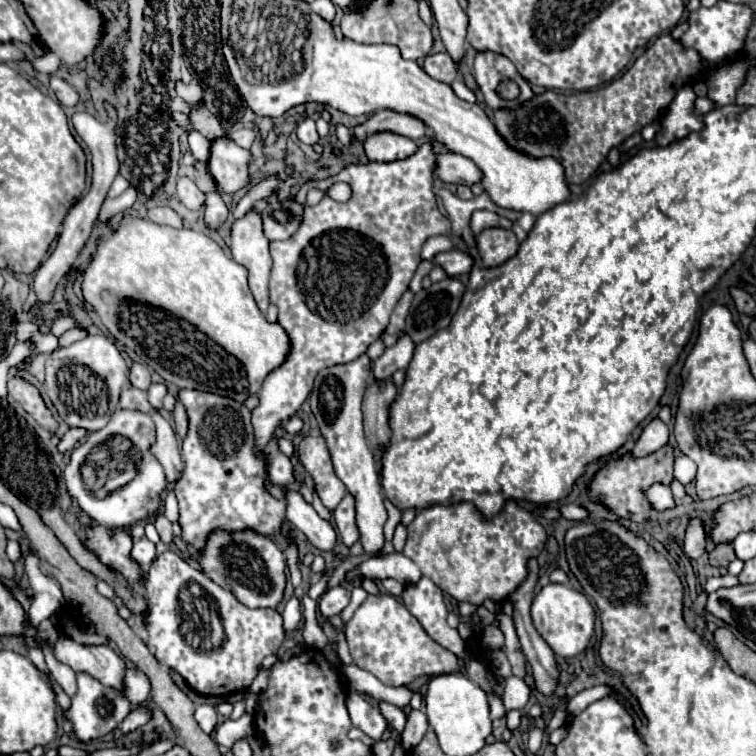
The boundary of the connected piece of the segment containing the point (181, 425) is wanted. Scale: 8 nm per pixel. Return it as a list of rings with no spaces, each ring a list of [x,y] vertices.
[[[179,401],[175,403],[175,409],[173,409],[173,421],[175,421],[177,435],[183,439],[185,433],[187,433],[187,413],[185,413],[185,407]]]

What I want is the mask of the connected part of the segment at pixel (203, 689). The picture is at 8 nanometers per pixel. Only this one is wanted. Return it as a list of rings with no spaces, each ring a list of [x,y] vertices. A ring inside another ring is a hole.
[[[173,551],[161,553],[149,567],[145,575],[145,599],[147,613],[143,615],[143,629],[147,633],[147,647],[153,651],[155,659],[165,667],[177,671],[193,691],[201,695],[229,697],[237,691],[247,691],[257,669],[267,655],[275,655],[281,647],[283,619],[275,609],[249,609],[235,599],[235,595],[217,583],[213,583],[203,571],[191,567],[185,559]]]

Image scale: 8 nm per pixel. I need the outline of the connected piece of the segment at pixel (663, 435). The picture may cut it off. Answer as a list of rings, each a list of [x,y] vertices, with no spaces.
[[[655,417],[655,419],[643,429],[643,433],[641,433],[637,445],[631,449],[631,453],[633,453],[635,457],[651,455],[653,451],[657,451],[657,449],[661,449],[663,445],[667,445],[667,439],[669,439],[669,429],[667,429],[667,425],[665,425],[659,417]]]

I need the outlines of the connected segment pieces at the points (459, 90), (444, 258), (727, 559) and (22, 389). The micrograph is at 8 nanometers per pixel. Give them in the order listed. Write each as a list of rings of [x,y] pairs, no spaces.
[[[453,81],[453,83],[451,83],[451,89],[453,89],[453,93],[455,93],[457,97],[461,97],[463,101],[475,103],[475,93],[473,93],[463,81]]]
[[[453,247],[451,251],[445,251],[445,253],[435,255],[433,263],[439,265],[439,267],[443,267],[449,277],[459,277],[459,275],[469,273],[473,269],[475,259],[473,259],[471,253],[459,249],[459,247]]]
[[[729,543],[715,545],[715,549],[709,553],[709,563],[715,567],[727,567],[735,559],[735,551]]]
[[[13,377],[13,379],[9,379],[9,393],[45,429],[49,429],[49,431],[57,429],[57,421],[51,417],[51,411],[45,407],[39,391],[33,385],[23,381],[21,377]]]

